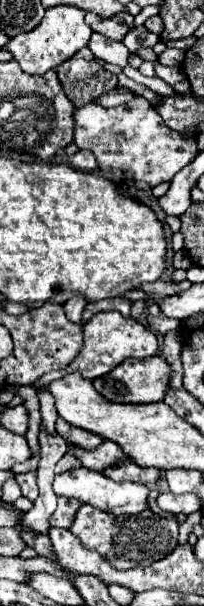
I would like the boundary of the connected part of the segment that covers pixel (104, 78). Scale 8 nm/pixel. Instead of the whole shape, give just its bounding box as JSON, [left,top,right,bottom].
[55,47,117,107]

